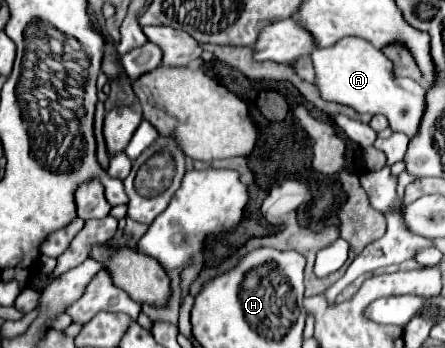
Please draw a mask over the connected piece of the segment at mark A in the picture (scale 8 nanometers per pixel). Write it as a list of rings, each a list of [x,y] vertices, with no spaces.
[[[341,38],[341,42],[335,42],[329,48],[315,48],[311,58],[315,66],[313,84],[321,98],[349,106],[361,114],[383,114],[389,120],[391,130],[403,132],[409,138],[417,134],[421,112],[425,110],[425,86],[409,78],[395,78],[391,60],[373,44],[363,38]]]

